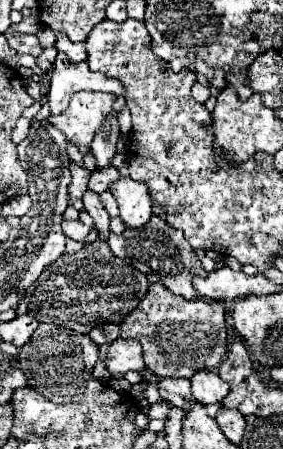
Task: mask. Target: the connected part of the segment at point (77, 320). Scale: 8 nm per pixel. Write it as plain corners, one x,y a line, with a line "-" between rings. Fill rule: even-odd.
86,190
84,210
92,216
98,238
84,244
84,248
74,254
62,254
54,264
50,264
50,268
44,268
38,280
26,290
16,314
28,314
38,322
72,326
76,332
90,334
94,328
100,328
108,322
122,324
122,320
136,308
138,300
146,296
148,280
144,276
122,276
122,260
110,252
106,242
110,234
110,214
104,210
96,192
-
82,306
86,316
82,316

